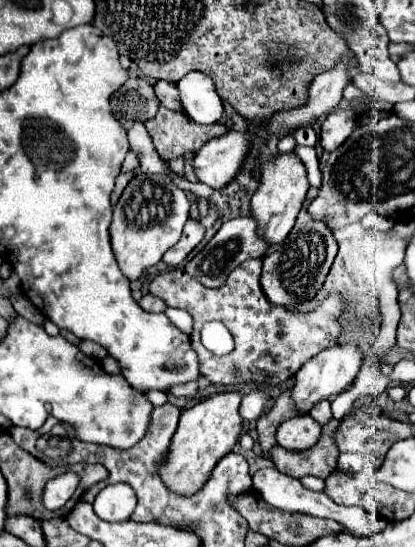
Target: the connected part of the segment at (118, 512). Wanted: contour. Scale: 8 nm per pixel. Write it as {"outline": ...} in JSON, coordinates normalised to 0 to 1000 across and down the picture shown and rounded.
{"outline":[[[311,885],[258,888],[234,903],[224,929],[253,954],[301,954],[325,932],[325,899]]]}

